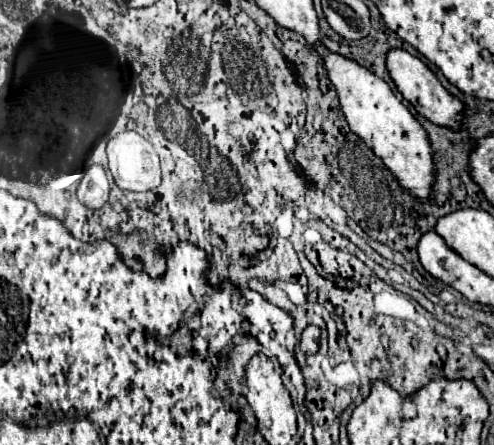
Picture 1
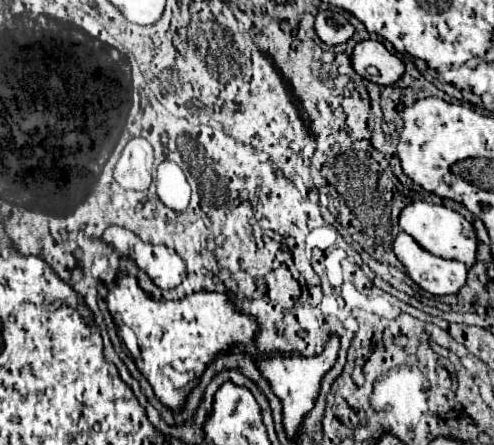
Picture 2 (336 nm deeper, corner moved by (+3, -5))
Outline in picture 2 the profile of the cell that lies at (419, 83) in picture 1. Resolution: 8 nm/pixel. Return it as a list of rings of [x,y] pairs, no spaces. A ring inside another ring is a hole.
[[[379,40],[357,42],[351,52],[351,66],[359,76],[379,86],[395,84],[397,78],[401,78],[405,72],[405,64],[395,54],[391,54]],[[367,66],[375,66],[379,74],[371,76],[367,72]]]

